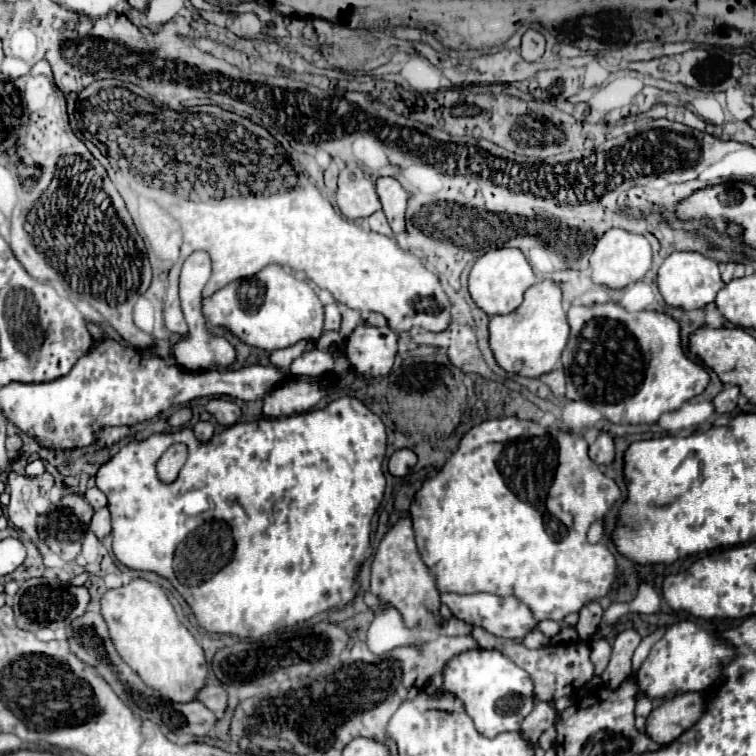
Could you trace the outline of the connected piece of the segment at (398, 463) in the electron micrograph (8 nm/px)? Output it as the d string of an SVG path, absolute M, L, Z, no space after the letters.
M397 450L391 458L389 458L389 472L393 476L405 476L417 462L415 452L411 450Z

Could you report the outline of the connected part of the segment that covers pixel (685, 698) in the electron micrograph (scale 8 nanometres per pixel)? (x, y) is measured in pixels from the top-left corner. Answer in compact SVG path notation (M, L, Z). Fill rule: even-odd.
M697 692L677 694L665 700L661 706L653 708L645 724L645 734L661 746L671 744L699 720L703 710L705 700L701 694Z

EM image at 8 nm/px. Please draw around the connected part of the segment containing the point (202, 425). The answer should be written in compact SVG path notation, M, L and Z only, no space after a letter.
M201 420L201 422L197 422L197 424L195 424L193 432L195 432L195 436L197 436L199 440L207 442L207 440L213 436L213 424L211 424L211 422L205 422L205 420Z

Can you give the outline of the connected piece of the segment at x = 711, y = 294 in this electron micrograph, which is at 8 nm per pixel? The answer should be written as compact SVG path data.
M673 252L659 268L657 274L657 286L663 296L663 300L669 306L675 308L685 308L685 310L695 310L711 304L717 296L717 292L725 286L721 280L721 272L715 260L697 254L697 252Z

